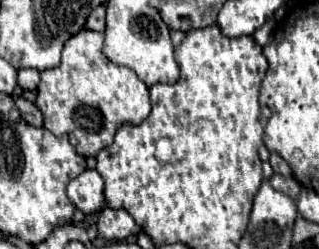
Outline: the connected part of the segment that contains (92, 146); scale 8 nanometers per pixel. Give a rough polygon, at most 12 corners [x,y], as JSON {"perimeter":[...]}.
{"perimeter":[[82,29],[40,73],[44,127],[82,157],[150,113],[148,87]]}

